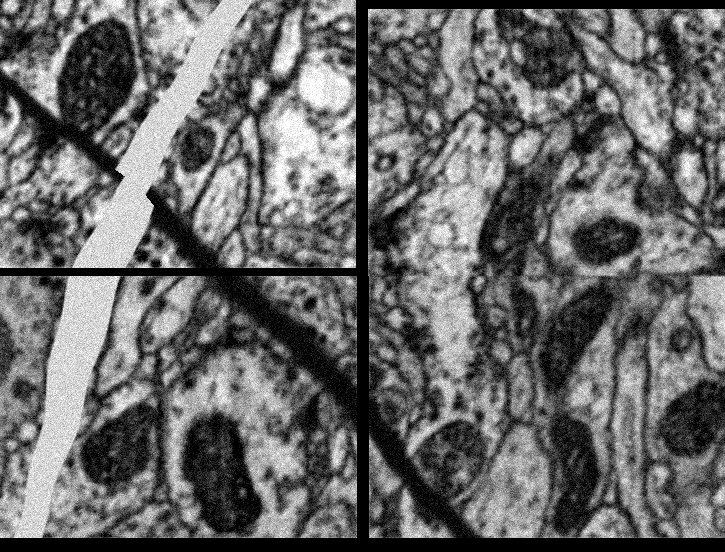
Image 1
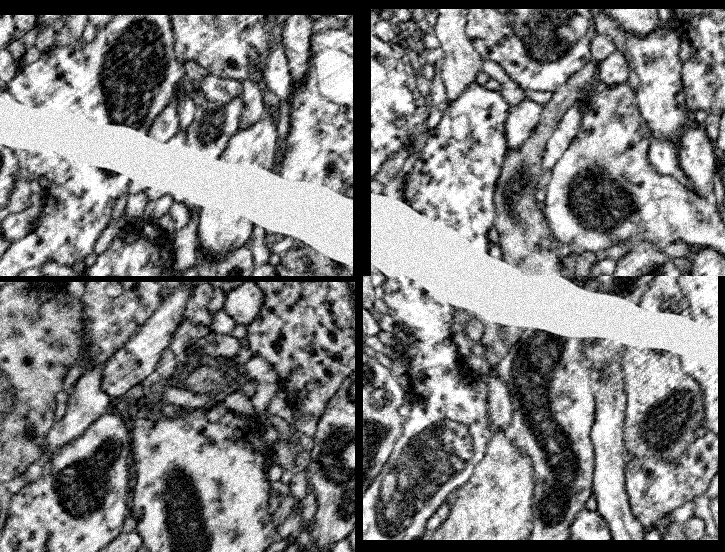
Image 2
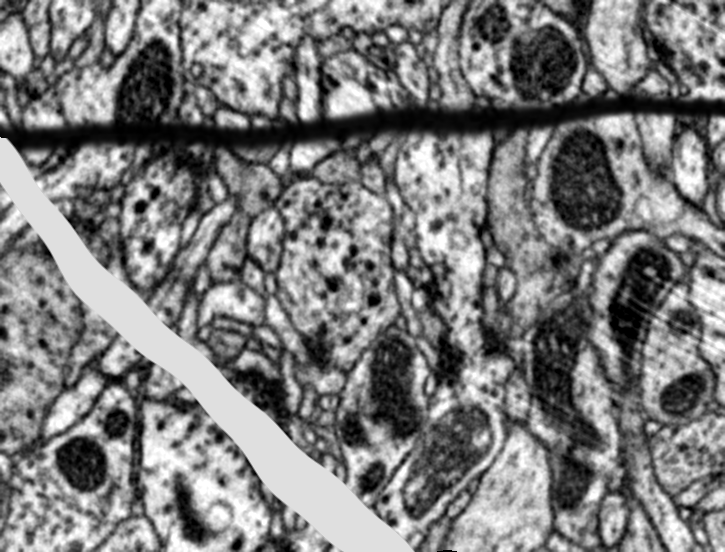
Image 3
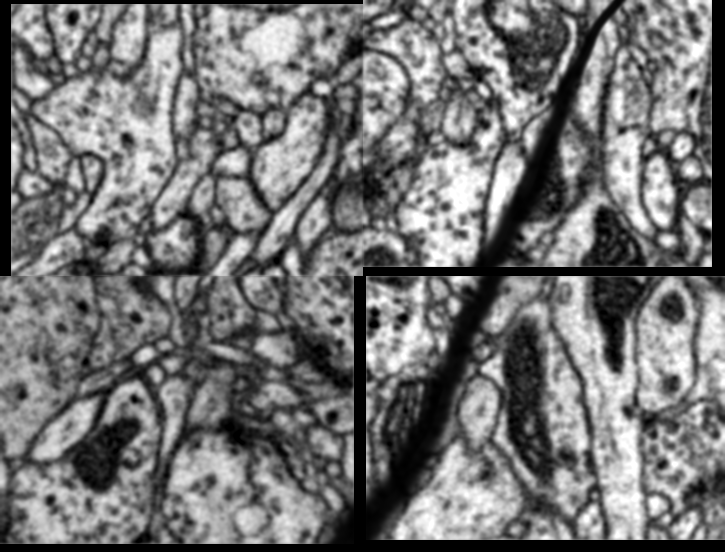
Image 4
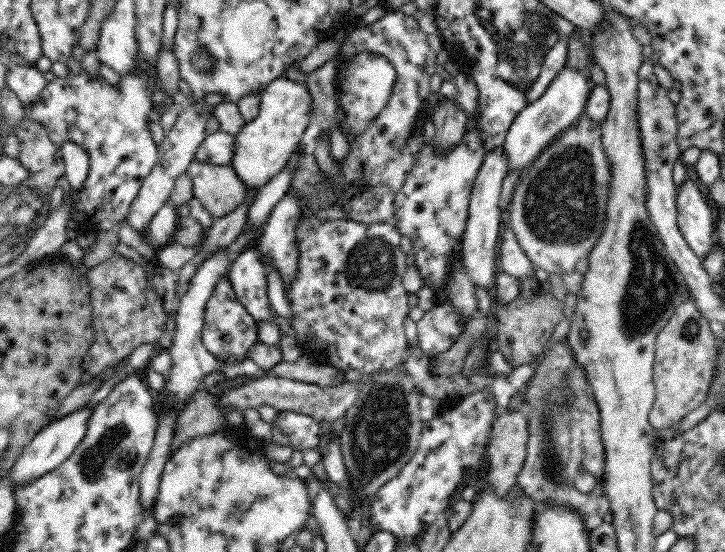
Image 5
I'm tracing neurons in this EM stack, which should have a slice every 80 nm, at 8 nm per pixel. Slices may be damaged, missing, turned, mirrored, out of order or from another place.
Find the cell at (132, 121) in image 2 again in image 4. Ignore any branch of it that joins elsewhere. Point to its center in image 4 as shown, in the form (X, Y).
(128, 123)

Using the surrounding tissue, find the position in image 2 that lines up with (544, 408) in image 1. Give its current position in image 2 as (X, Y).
(525, 410)

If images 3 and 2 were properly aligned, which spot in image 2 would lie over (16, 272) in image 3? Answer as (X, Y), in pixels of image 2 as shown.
(13, 305)

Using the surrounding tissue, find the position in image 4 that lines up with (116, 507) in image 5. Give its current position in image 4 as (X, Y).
(123, 508)

